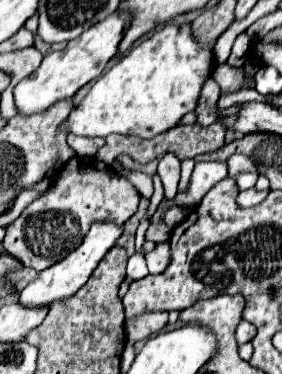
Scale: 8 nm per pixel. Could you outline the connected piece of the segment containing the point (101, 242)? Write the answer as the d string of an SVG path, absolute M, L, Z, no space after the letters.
M93 224L91 230L87 232L81 248L73 250L67 258L63 258L61 262L49 266L47 270L39 272L39 276L19 292L19 302L21 306L29 306L29 308L43 308L43 306L49 306L53 302L61 302L61 300L67 300L69 296L73 296L91 276L91 272L95 270L95 266L99 264L99 260L105 256L105 252L115 246L117 238L121 236L121 226L115 226L115 224Z

